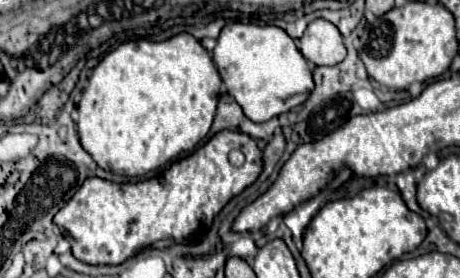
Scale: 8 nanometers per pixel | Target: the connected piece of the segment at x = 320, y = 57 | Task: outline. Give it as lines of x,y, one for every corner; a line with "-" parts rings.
314,20
300,38
302,56
314,66
336,66
346,58
342,34
328,20

